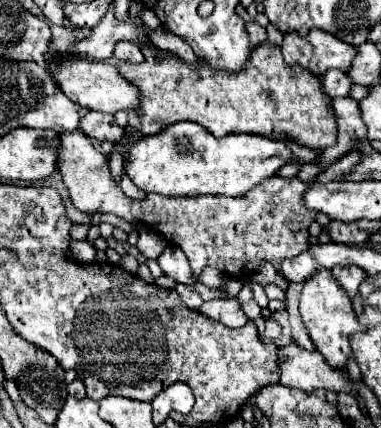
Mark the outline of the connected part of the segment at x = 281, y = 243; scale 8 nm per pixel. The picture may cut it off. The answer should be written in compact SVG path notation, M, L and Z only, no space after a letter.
M75 131L75 133L61 133L61 167L59 167L59 173L65 181L65 187L69 189L73 205L79 211L83 211L87 215L113 213L113 215L129 221L129 223L143 223L143 225L157 229L171 245L177 245L187 255L195 279L199 279L199 275L205 267L213 267L213 269L221 271L223 275L227 275L229 279L247 281L249 277L253 277L257 267L261 267L265 261L269 261L275 267L275 271L281 275L281 259L295 257L301 251L309 249L307 229L315 221L315 211L309 211L303 203L305 191L315 183L323 185L323 183L347 181L347 175L355 169L355 165L359 161L361 161L361 151L353 149L345 157L341 157L339 161L335 161L333 165L323 169L311 181L301 181L299 177L279 177L277 175L273 179L261 181L253 191L249 191L249 195L243 195L241 199L229 199L223 195L195 195L195 197L165 199L165 197L153 195L153 193L149 193L145 199L131 199L131 197L123 195L119 183L113 179L111 169L109 169L109 159L103 153L99 153L93 147L93 143L81 131Z

